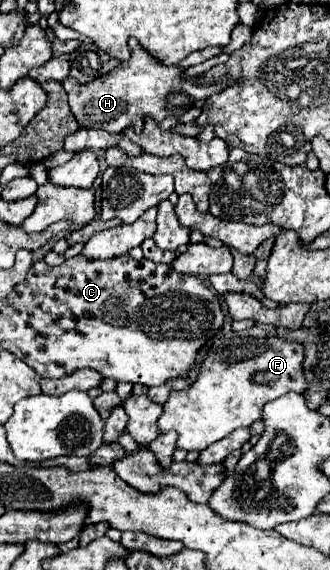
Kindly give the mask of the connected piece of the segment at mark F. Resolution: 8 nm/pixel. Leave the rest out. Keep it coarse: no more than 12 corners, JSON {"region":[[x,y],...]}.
{"region":[[254,326],[208,348],[158,432],[202,452],[304,392],[304,348]]}

